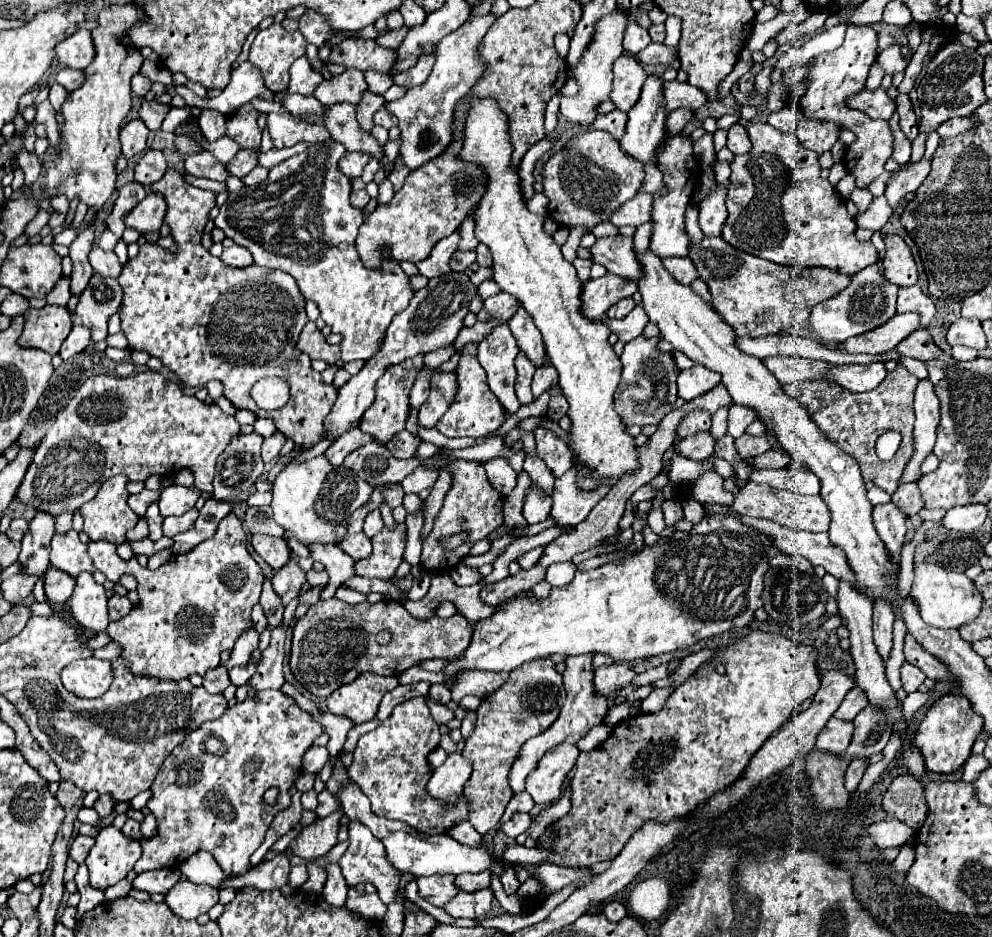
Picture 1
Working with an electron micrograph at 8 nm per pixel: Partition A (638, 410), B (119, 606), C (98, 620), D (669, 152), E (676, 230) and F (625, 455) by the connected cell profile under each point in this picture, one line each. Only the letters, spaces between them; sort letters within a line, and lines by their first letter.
A
B
C
D E
F

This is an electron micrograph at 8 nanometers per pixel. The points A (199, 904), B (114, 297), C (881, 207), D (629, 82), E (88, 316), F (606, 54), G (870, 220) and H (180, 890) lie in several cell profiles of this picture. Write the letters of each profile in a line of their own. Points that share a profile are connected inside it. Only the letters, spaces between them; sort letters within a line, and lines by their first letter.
A H
B E
C G
D
F

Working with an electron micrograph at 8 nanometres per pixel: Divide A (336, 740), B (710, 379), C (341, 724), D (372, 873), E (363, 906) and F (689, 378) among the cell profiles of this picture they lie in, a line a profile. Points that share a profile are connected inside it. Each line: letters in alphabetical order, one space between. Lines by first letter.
A C
B F
D
E

